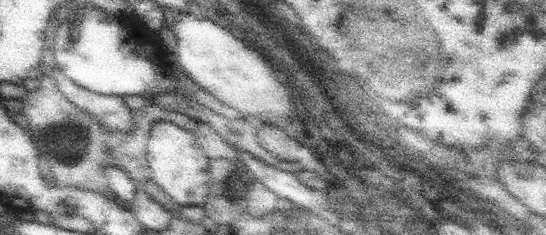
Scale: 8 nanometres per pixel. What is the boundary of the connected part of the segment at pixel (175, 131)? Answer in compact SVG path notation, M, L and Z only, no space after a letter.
M159 121L153 125L149 141L147 141L147 161L149 161L149 173L151 181L169 195L175 203L181 207L189 205L205 205L207 195L209 195L209 157L203 153L201 145L197 143L195 135L181 125Z

